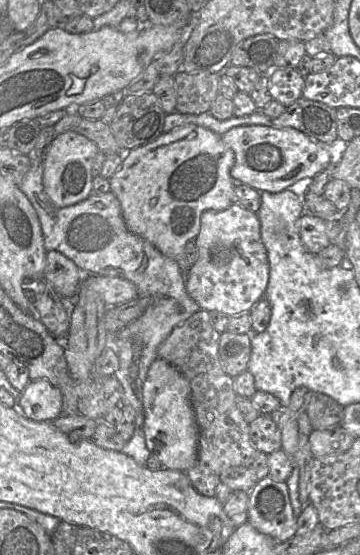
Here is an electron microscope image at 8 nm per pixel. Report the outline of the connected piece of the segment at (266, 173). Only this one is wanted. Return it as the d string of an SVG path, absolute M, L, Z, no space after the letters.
M238 126L222 134L221 139L235 154L235 162L230 171L234 182L259 192L278 193L301 179L314 178L332 162L334 156L332 147L294 128Z

